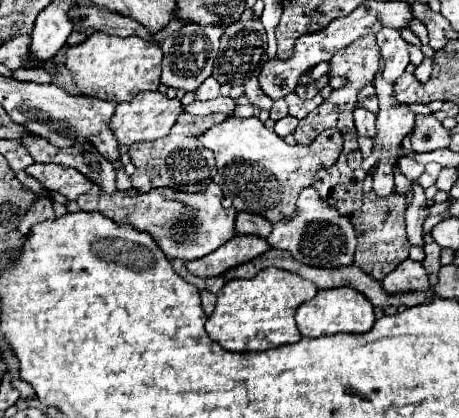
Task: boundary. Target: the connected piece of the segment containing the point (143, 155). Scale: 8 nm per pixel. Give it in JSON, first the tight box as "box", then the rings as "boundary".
{"box":[130,113,228,193],"boundary":[[[184,113],[166,137],[156,139],[156,141],[134,143],[130,147],[132,163],[138,169],[138,173],[132,175],[134,189],[150,191],[152,187],[178,187],[188,193],[204,191],[216,175],[216,161],[214,161],[214,153],[210,149],[196,143],[198,141],[196,133],[206,133],[212,125],[218,125],[226,119],[228,117],[224,113],[214,113],[214,115],[206,115],[206,117],[192,117],[192,115]]]}

